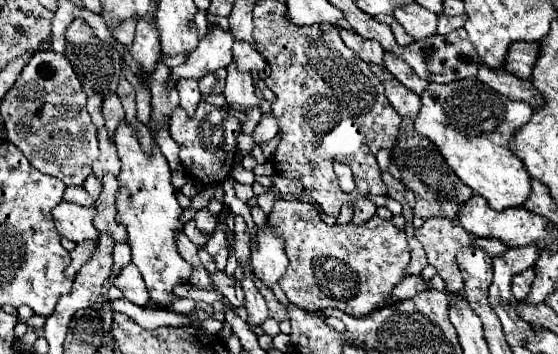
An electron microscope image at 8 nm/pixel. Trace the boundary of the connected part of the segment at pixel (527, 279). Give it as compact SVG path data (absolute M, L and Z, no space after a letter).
M530 267L528 271L522 271L518 275L514 275L514 279L512 279L512 293L514 293L514 297L518 301L524 301L526 299L526 295L528 295L534 279L536 279L534 267Z

